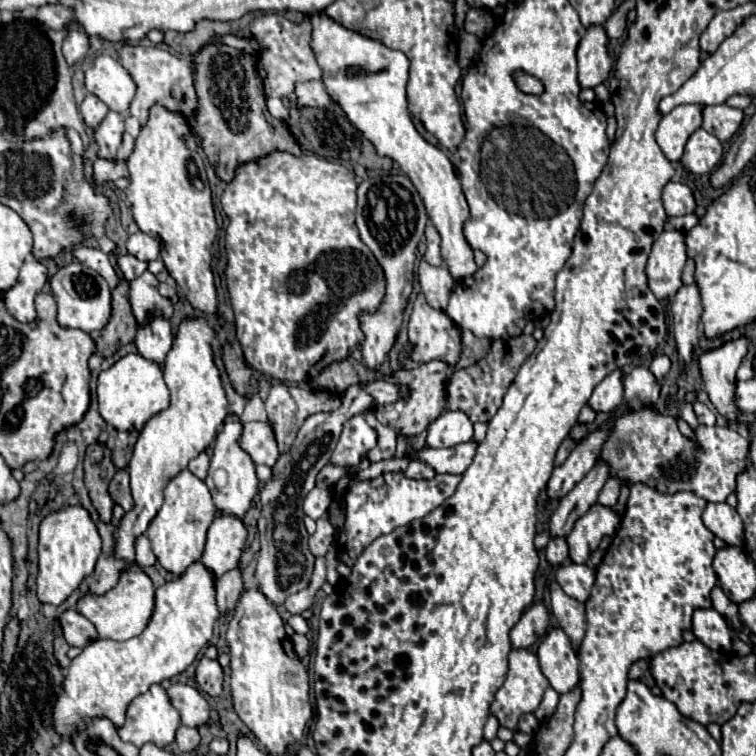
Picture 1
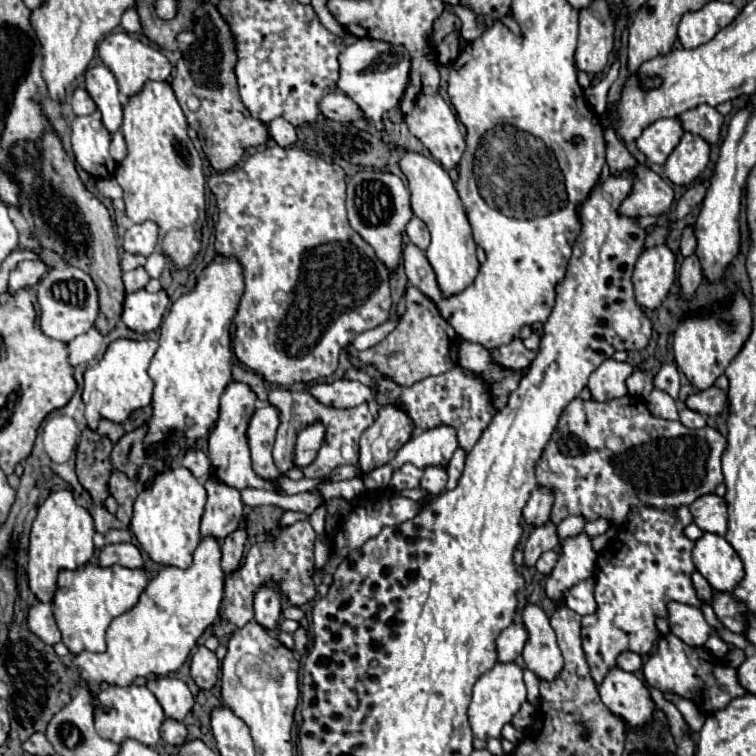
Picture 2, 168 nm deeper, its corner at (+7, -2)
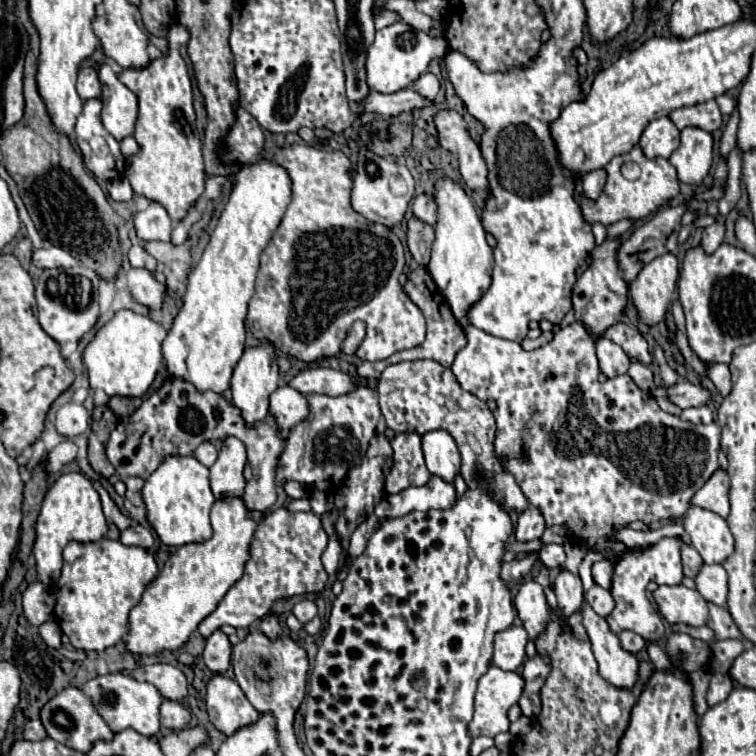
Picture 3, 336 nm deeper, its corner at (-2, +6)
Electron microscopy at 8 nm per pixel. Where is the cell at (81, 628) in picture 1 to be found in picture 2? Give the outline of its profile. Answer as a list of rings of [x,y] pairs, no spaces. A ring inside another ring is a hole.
[[[35,604],[29,608],[27,614],[27,628],[39,636],[43,642],[47,644],[57,644],[61,642],[59,638],[59,628],[55,626],[55,618],[53,618],[53,608],[51,604]]]

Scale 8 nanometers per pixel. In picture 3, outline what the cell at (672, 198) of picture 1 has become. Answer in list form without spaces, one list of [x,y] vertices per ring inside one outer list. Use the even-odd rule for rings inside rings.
[[[634,146],[630,152],[626,154],[620,154],[616,158],[612,158],[606,166],[606,172],[608,172],[608,180],[606,180],[606,186],[600,194],[600,198],[594,202],[594,200],[582,200],[580,206],[582,206],[582,214],[586,218],[586,222],[594,224],[594,222],[602,222],[604,226],[610,226],[618,220],[624,220],[624,218],[632,218],[632,220],[640,220],[640,218],[646,218],[648,214],[654,214],[656,210],[660,210],[662,206],[666,206],[672,198],[678,196],[680,192],[680,186],[678,186],[678,178],[676,178],[676,170],[674,166],[666,160],[666,158],[646,158],[644,152],[640,150],[640,146]],[[626,160],[632,160],[640,166],[642,174],[638,180],[630,182],[626,180],[622,174],[620,174],[620,166],[626,162]]]

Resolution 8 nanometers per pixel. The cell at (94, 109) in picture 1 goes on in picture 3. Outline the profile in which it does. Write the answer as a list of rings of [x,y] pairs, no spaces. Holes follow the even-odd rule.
[[[82,68],[78,72],[78,94],[82,100],[88,100],[88,98],[100,98],[100,82],[98,82],[98,74],[94,68]]]

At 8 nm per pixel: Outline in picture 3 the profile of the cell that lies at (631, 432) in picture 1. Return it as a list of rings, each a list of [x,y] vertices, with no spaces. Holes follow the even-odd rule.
[[[574,322],[574,324],[566,326],[566,328],[562,328],[554,336],[554,340],[548,342],[548,346],[542,346],[542,348],[532,350],[532,352],[522,350],[522,346],[518,342],[496,338],[492,334],[486,334],[484,330],[474,328],[474,326],[466,326],[464,332],[466,332],[466,340],[468,342],[466,342],[464,350],[460,350],[456,354],[456,360],[452,364],[454,376],[458,378],[458,382],[462,384],[464,390],[476,394],[480,400],[484,400],[490,406],[490,410],[492,410],[492,414],[496,418],[496,428],[498,428],[496,430],[496,440],[494,440],[496,454],[508,456],[504,466],[516,478],[516,482],[522,488],[522,492],[528,498],[528,502],[542,510],[548,526],[566,524],[570,528],[574,540],[586,540],[590,548],[604,548],[604,546],[612,544],[616,554],[622,554],[626,550],[626,546],[616,542],[616,540],[608,540],[608,534],[612,534],[614,530],[626,528],[632,520],[654,522],[654,520],[662,520],[662,518],[680,518],[680,516],[684,516],[684,510],[688,510],[688,504],[690,504],[692,496],[696,494],[696,490],[700,490],[700,486],[704,486],[704,482],[708,482],[708,478],[720,468],[720,464],[718,464],[720,426],[716,422],[712,422],[712,424],[692,424],[692,422],[682,420],[680,416],[674,416],[674,414],[668,414],[668,412],[660,410],[656,400],[648,392],[640,390],[628,374],[616,376],[616,378],[606,380],[606,382],[598,382],[600,370],[598,370],[598,360],[596,360],[596,354],[594,354],[594,340],[590,338],[590,334],[586,332],[586,328],[582,324]],[[520,448],[526,448],[528,462],[524,462],[520,458]]]

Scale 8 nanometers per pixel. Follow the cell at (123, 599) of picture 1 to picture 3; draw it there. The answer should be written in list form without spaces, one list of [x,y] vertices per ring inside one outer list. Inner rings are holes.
[[[102,538],[100,542],[92,544],[80,544],[80,542],[70,542],[64,548],[64,566],[62,566],[62,576],[58,580],[58,590],[56,590],[56,608],[54,616],[62,628],[62,632],[70,638],[70,644],[80,650],[106,650],[122,640],[126,634],[128,626],[128,612],[132,606],[140,602],[140,596],[144,588],[156,578],[158,566],[152,554],[148,554],[144,548],[138,546],[124,546],[118,540],[108,540]]]

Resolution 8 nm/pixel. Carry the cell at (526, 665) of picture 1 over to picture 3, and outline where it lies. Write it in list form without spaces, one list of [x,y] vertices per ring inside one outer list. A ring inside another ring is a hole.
[[[490,666],[478,680],[478,692],[474,700],[474,718],[468,724],[472,736],[496,736],[508,732],[508,710],[514,706],[524,690],[524,678],[518,672],[504,672],[498,666]]]

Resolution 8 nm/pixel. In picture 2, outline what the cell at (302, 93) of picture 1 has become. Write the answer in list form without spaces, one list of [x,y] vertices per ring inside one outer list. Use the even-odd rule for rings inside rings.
[[[343,92],[327,94],[321,100],[321,112],[325,114],[325,118],[335,120],[335,122],[353,122],[353,120],[363,118],[361,108]]]

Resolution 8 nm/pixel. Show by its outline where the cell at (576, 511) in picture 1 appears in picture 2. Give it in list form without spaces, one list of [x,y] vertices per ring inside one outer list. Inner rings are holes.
[[[551,522],[539,526],[539,530],[533,530],[525,548],[523,548],[523,566],[535,566],[537,558],[547,550],[559,550],[559,538],[555,534],[555,526]]]

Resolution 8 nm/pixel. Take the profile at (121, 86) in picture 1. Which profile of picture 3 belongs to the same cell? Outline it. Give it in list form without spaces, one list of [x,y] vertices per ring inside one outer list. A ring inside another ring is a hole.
[[[102,64],[98,72],[102,84],[102,124],[116,138],[122,140],[134,132],[138,100],[134,92],[130,92],[112,70],[110,64]]]

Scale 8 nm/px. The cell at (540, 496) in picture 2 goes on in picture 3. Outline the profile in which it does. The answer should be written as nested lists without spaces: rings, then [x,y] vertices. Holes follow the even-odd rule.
[[[530,506],[518,518],[516,538],[518,540],[534,540],[534,538],[540,538],[542,532],[544,532],[544,528],[546,528],[544,516],[540,514],[540,510],[536,510],[536,506]]]

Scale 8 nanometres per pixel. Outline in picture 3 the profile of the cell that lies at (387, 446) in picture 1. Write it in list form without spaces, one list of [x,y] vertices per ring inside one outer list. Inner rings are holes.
[[[360,386],[356,392],[338,398],[322,394],[308,394],[306,398],[310,414],[306,420],[296,424],[286,438],[276,470],[276,484],[282,486],[284,480],[296,480],[310,490],[326,490],[328,494],[334,494],[348,470],[362,462],[368,442],[374,436],[376,424],[382,416],[378,392]]]

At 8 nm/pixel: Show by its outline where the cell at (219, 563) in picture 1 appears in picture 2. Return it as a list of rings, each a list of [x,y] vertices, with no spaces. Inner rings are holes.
[[[211,468],[209,478],[205,480],[207,490],[207,504],[205,514],[201,520],[201,534],[215,534],[215,538],[223,540],[239,522],[243,520],[243,502],[241,492],[223,484],[215,476],[215,468]]]

